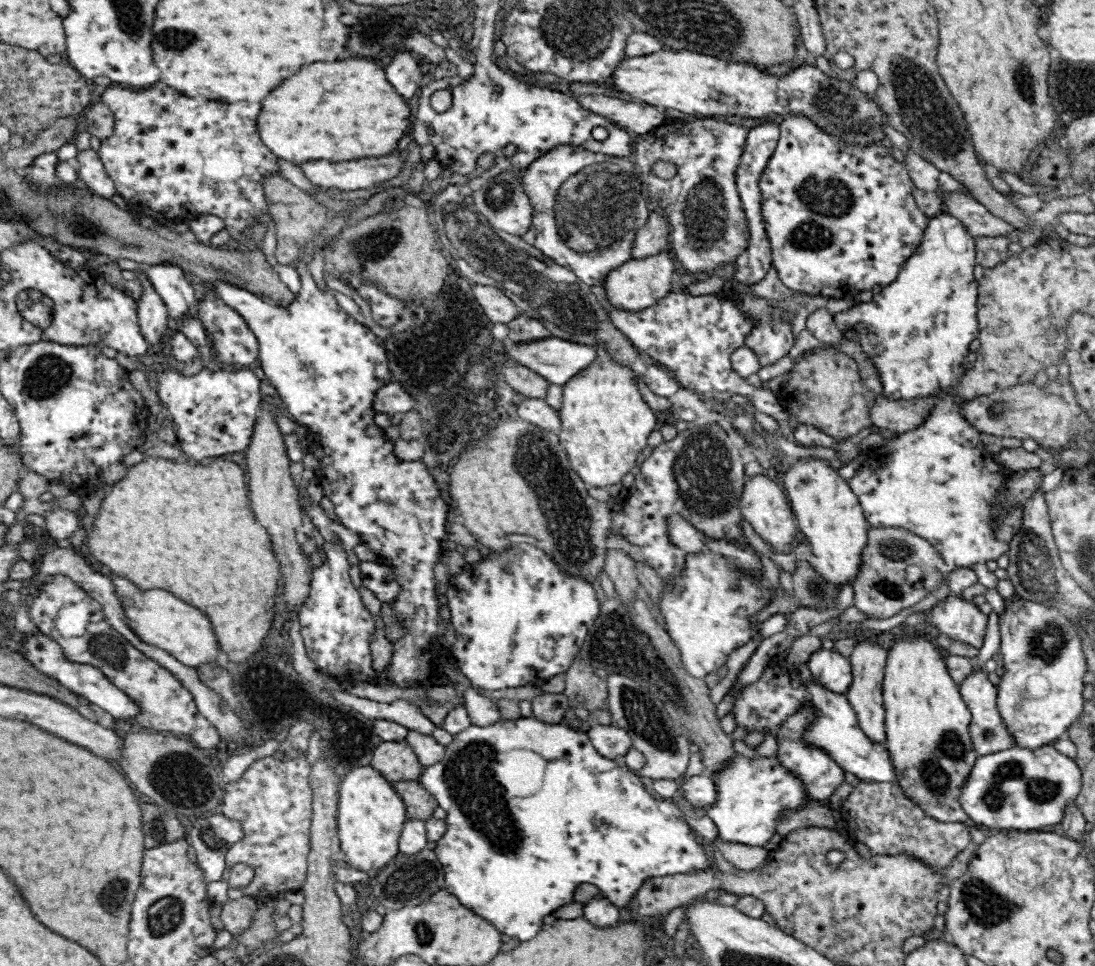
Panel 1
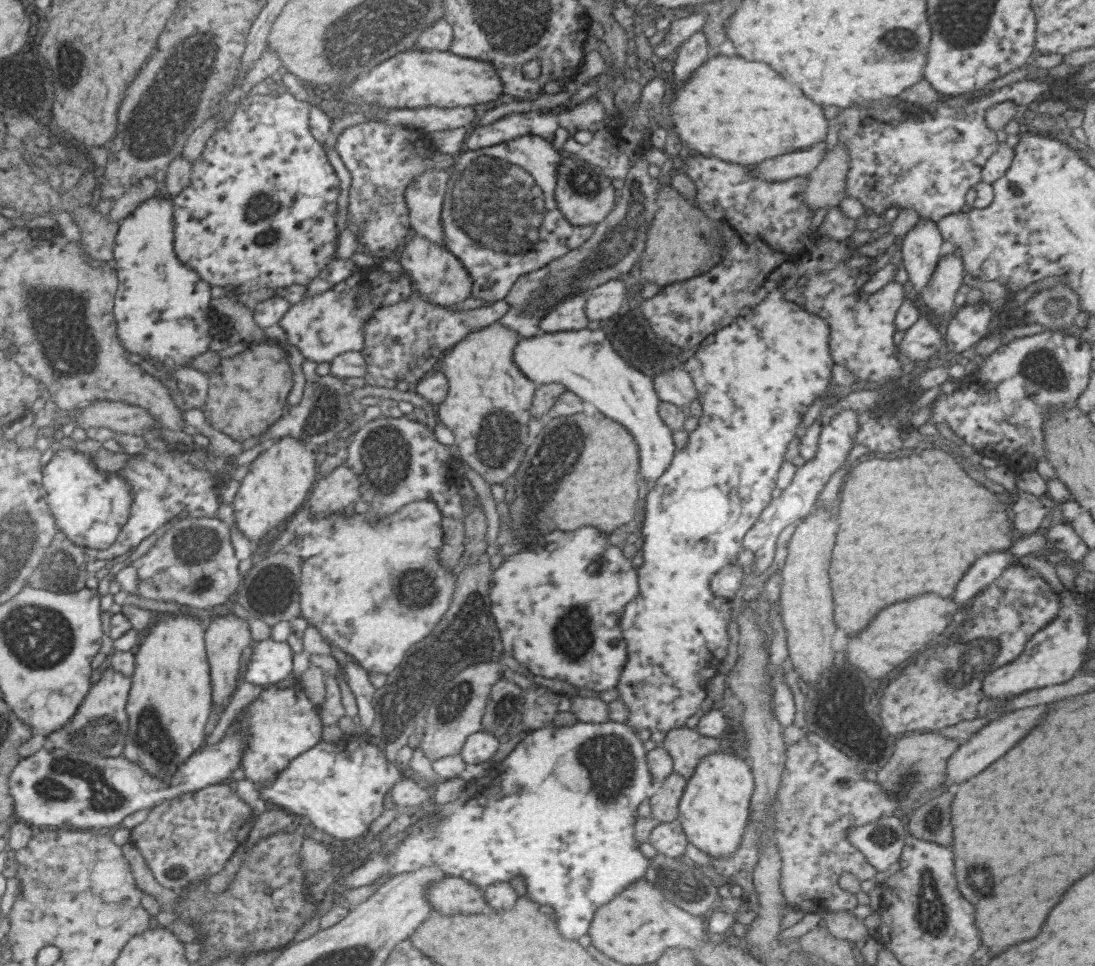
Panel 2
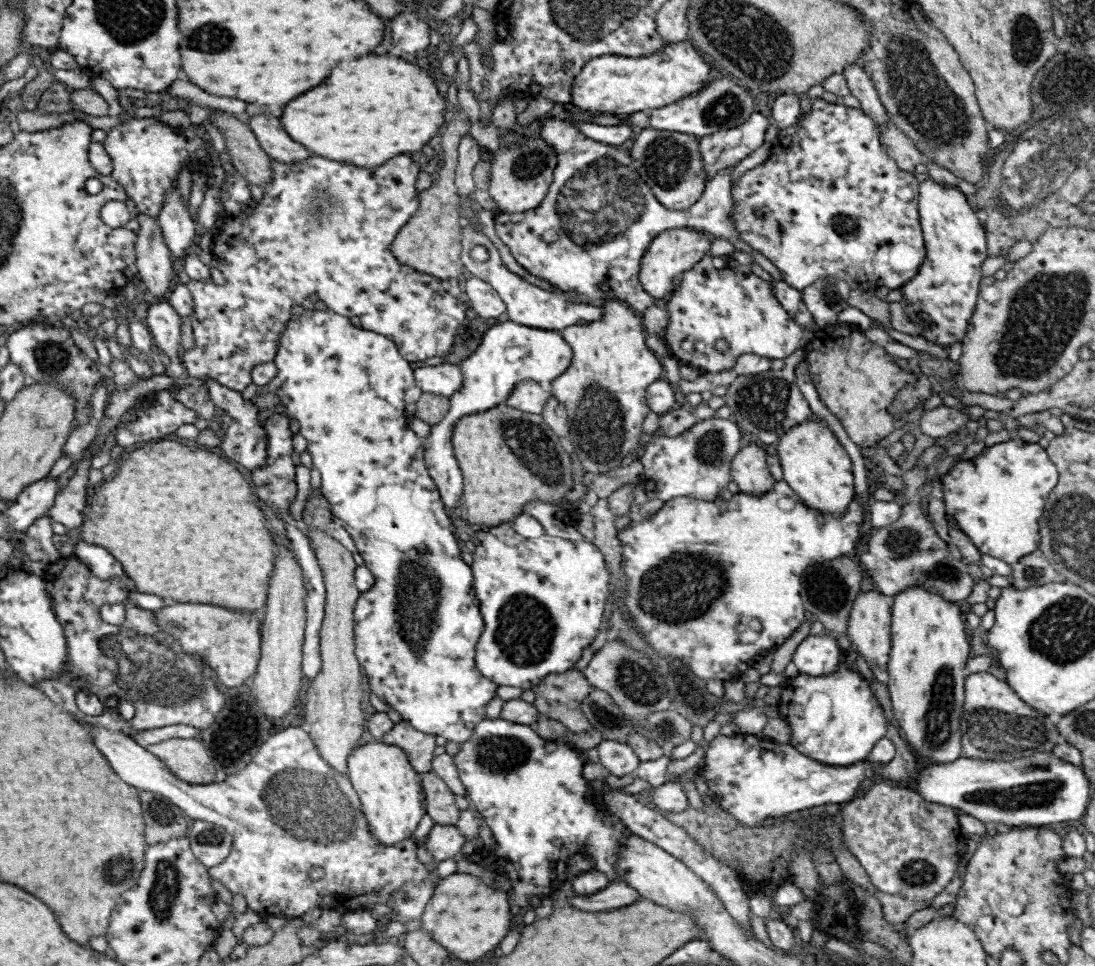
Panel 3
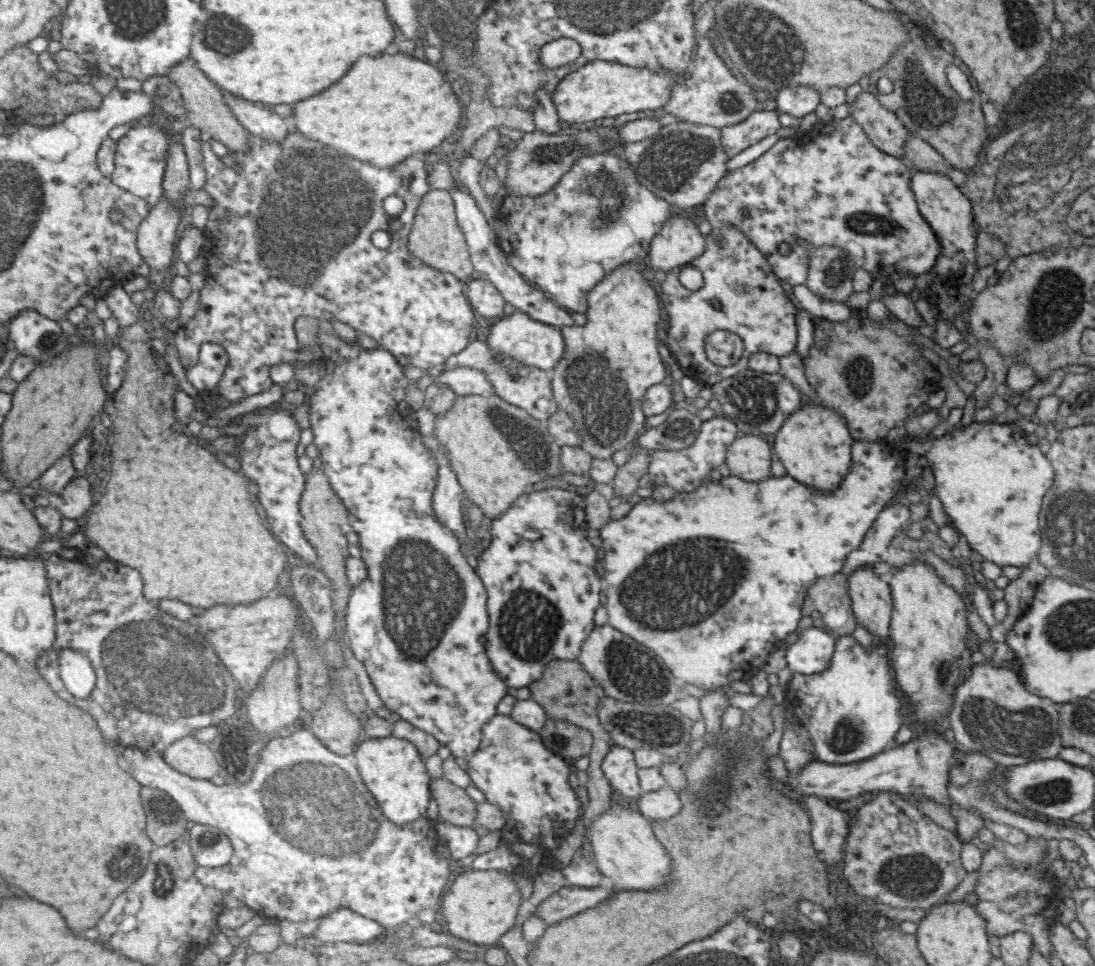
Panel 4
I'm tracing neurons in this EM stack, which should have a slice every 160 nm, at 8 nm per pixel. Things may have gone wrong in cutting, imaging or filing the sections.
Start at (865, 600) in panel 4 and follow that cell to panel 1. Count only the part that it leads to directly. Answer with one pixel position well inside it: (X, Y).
(868, 660)

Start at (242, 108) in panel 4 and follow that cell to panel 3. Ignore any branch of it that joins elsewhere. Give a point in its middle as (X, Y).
(272, 139)

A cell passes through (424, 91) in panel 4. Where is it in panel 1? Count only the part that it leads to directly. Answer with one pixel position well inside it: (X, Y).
(342, 111)

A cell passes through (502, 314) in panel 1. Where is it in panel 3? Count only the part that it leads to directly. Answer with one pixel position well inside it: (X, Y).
(483, 299)

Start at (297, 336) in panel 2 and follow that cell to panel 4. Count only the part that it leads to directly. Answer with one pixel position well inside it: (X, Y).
(754, 307)

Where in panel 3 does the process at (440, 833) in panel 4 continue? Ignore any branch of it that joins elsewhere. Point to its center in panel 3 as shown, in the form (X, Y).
(445, 842)

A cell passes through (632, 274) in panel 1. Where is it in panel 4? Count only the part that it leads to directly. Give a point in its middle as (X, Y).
(677, 242)

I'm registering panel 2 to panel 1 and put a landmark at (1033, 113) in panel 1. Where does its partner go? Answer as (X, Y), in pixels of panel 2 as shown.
(61, 113)

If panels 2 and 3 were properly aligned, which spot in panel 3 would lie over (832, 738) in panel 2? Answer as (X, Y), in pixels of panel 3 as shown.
(262, 738)

